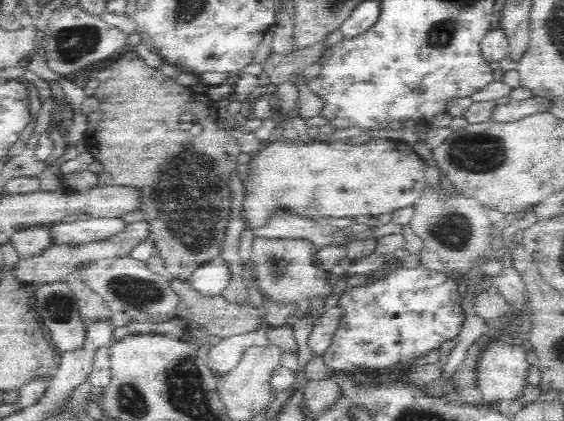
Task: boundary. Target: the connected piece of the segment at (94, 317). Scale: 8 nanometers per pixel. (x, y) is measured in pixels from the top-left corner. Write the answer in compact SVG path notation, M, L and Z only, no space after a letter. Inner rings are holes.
M82 266L77 267L73 274L65 278L65 281L73 290L73 294L75 294L83 324L89 328L91 325L97 324L102 320L110 320L111 311L110 307L104 302L104 299L91 291L81 281L80 276L76 273L79 268L82 268Z

